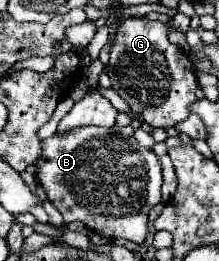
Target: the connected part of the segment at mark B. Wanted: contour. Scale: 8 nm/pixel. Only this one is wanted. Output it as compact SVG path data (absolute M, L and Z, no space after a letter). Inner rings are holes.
M82 126L54 134L42 140L40 146L42 154L34 162L36 178L66 222L78 220L88 230L112 240L146 240L148 212L154 204L162 202L162 166L152 150L140 146L134 138L124 138L120 132L100 126ZM104 210L114 212L110 214L108 230Z

